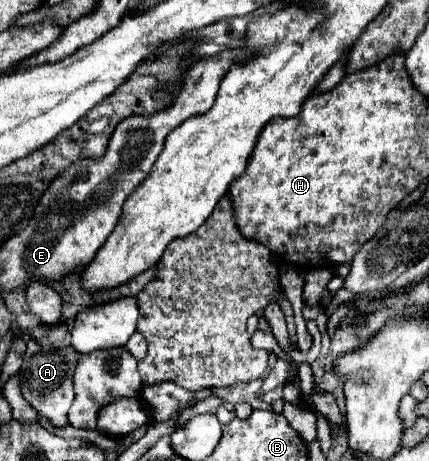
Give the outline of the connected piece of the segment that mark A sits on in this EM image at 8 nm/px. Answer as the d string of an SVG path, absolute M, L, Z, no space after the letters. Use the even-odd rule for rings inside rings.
M36 338L28 342L28 350L24 354L24 362L20 368L20 390L24 400L42 414L52 426L64 428L68 426L68 410L74 402L74 366L78 362L78 350L74 346L50 346L50 344L36 344Z

